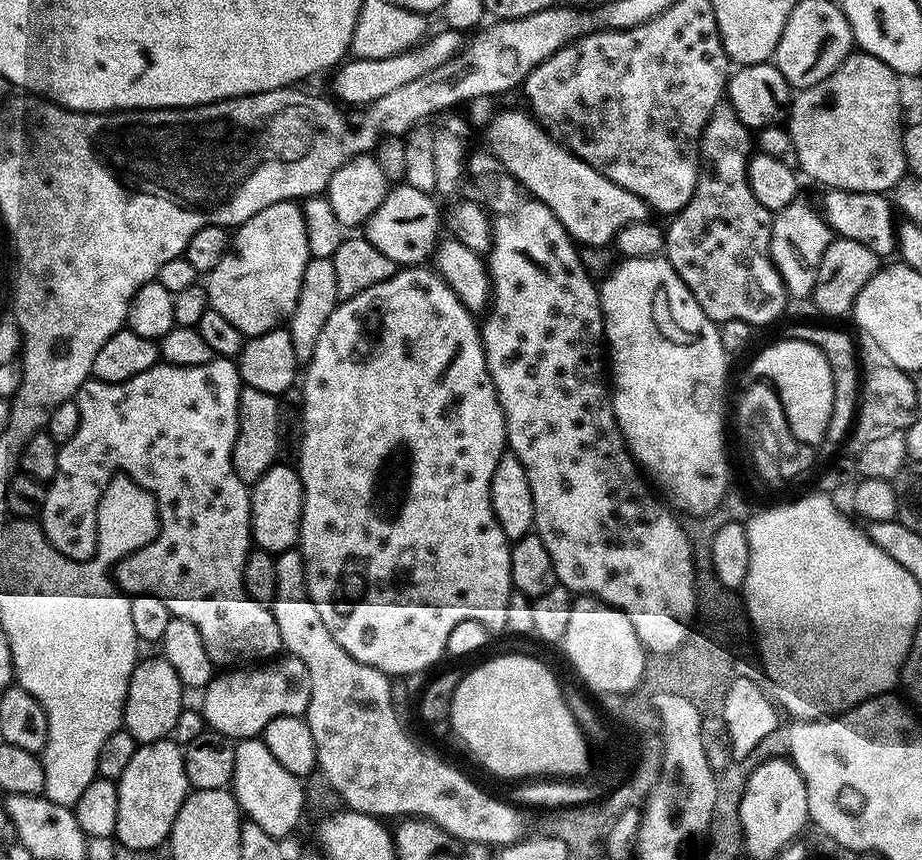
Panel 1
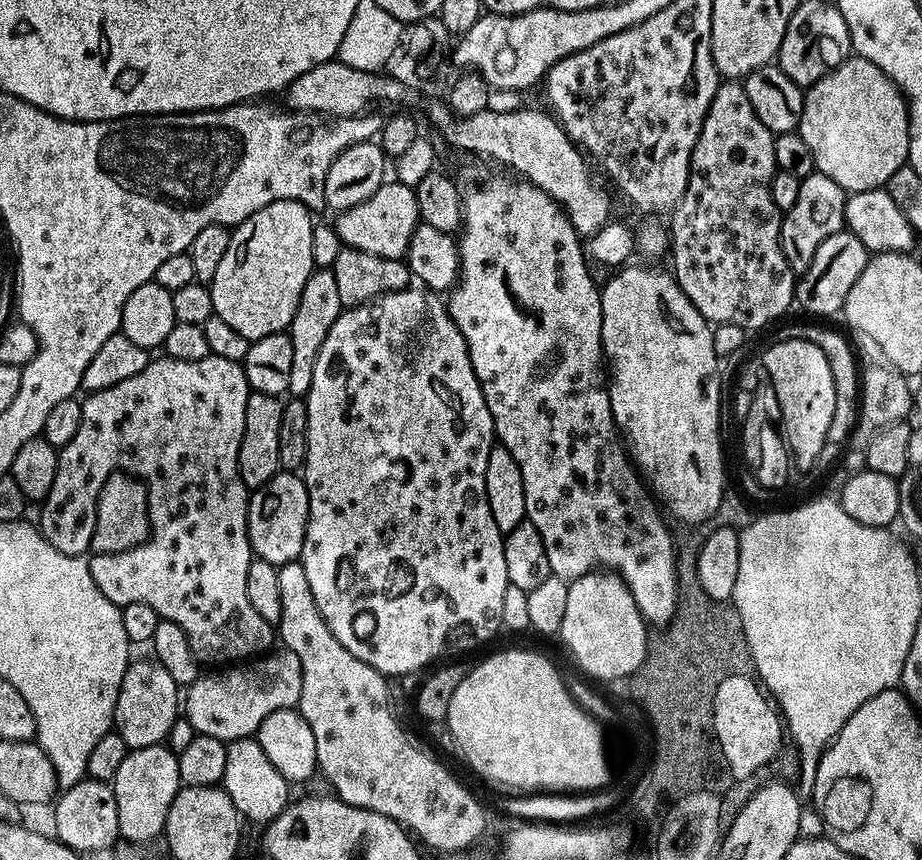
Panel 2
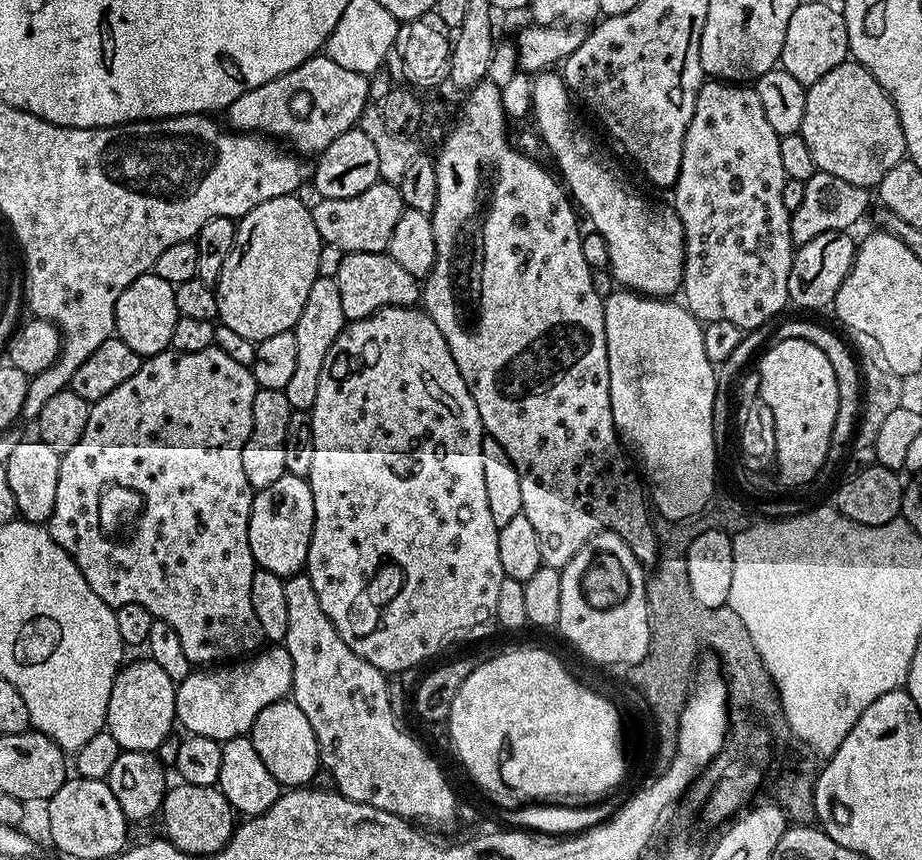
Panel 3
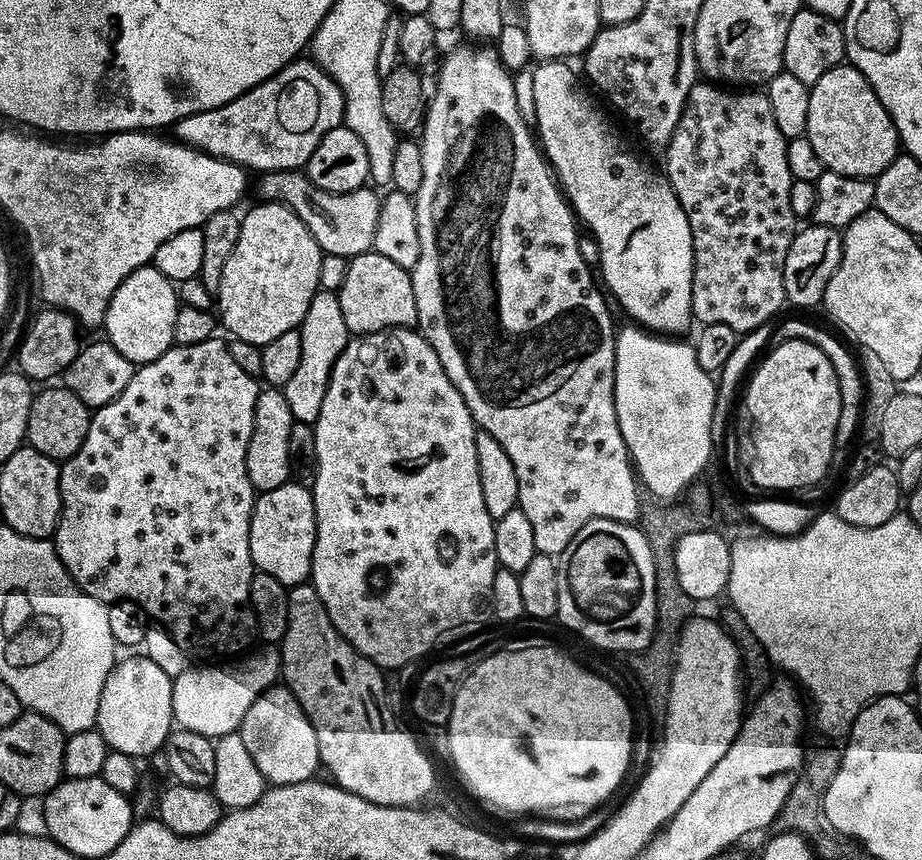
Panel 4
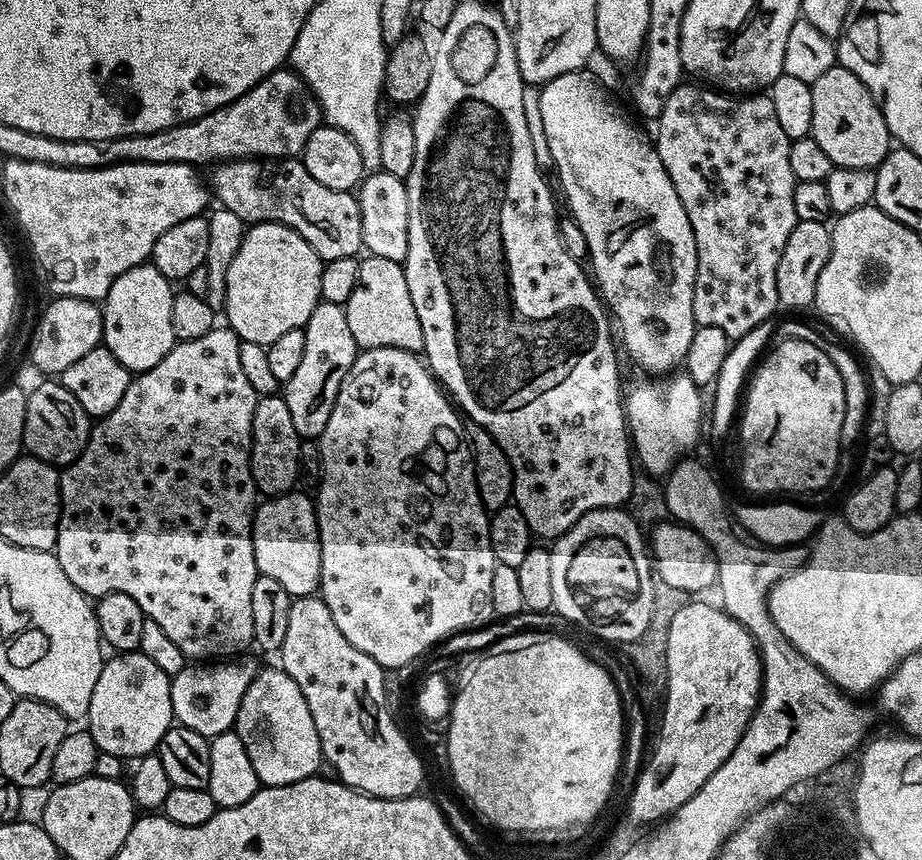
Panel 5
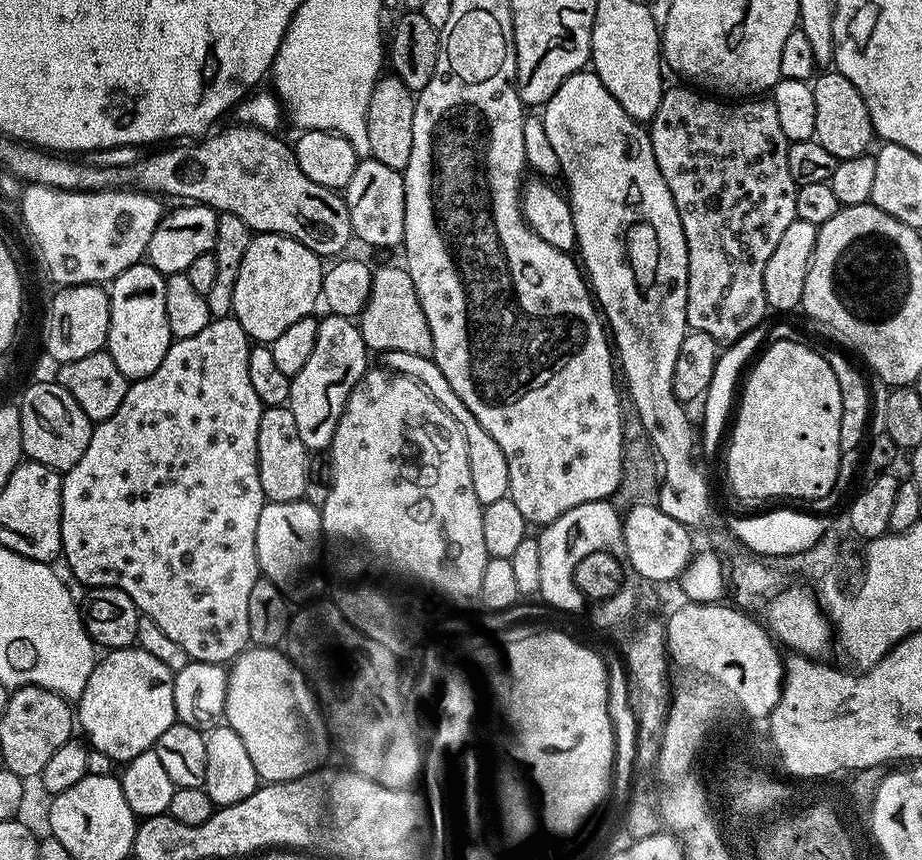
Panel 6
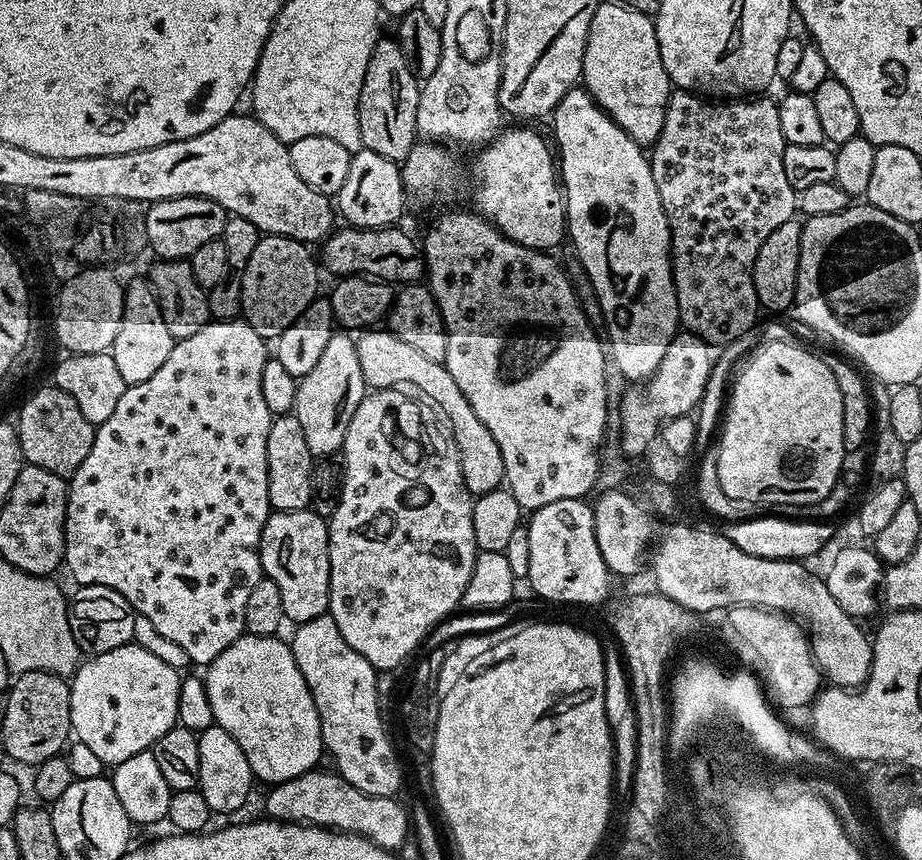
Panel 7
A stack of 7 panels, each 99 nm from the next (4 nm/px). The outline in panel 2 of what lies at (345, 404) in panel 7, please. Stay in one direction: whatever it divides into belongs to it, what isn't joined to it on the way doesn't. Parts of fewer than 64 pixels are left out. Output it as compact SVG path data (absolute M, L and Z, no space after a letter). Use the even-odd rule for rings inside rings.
M317 267L313 270L310 278L306 278L306 286L302 286L302 298L298 298L298 310L294 310L292 324L286 329L294 346L288 387L288 392L293 397L307 397L310 382L314 382L314 362L318 362L318 350L322 350L322 342L326 342L326 334L330 334L330 326L334 326L334 322L345 307L342 298L338 298L338 281L334 278L331 267Z

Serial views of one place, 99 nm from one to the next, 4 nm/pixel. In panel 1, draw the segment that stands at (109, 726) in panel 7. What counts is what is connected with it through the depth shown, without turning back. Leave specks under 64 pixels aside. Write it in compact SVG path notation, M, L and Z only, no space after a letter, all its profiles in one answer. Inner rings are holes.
M162 658L155 659L141 659L137 663L124 703L123 727L140 744L153 744L156 740L171 737L174 722L178 722L178 714L186 706L186 689L181 684L178 674L174 674L174 666L170 666L170 662Z

